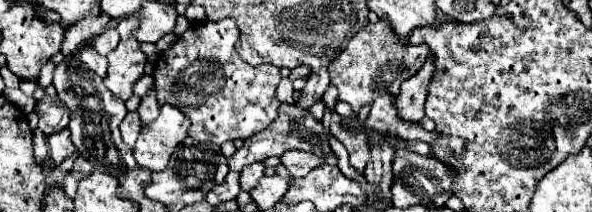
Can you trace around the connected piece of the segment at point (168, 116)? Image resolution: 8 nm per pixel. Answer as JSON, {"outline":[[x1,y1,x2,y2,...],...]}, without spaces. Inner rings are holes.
{"outline":[[163,104,159,118,143,126,139,132,133,148,137,164,147,170,163,170,175,148,185,140,187,128,187,118,175,110,175,106]]}

